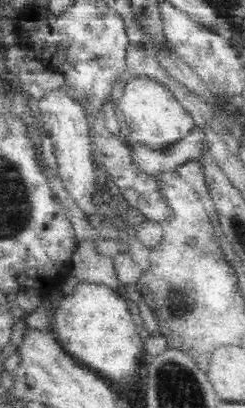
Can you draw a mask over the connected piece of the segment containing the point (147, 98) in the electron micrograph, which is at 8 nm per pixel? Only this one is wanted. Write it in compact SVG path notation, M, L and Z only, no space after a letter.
M125 77L113 110L129 142L139 142L155 151L164 151L173 142L183 140L194 128L192 117L176 95L161 82L149 78Z

